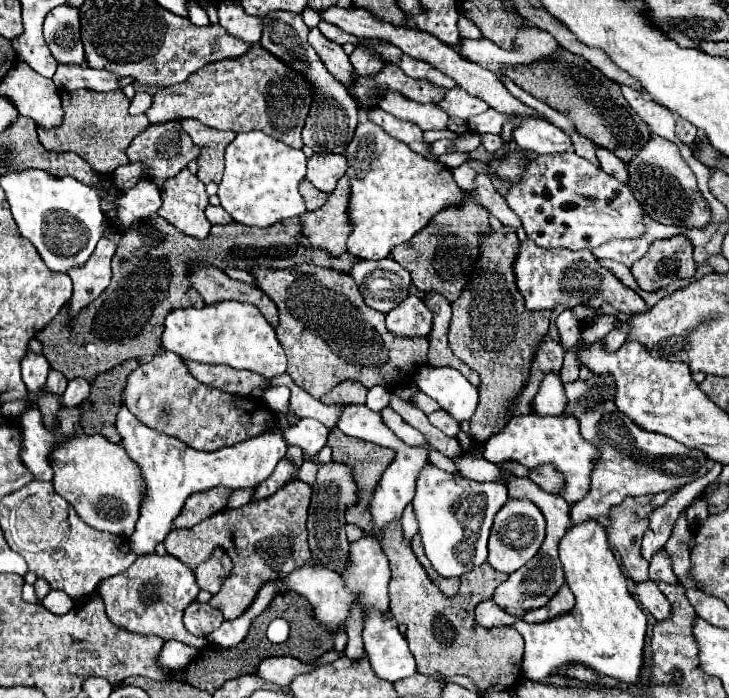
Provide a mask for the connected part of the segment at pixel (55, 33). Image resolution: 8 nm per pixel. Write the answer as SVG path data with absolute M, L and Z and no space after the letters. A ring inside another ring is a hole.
M69 5L55 7L45 17L45 43L57 63L83 65L85 53L79 35L79 11Z

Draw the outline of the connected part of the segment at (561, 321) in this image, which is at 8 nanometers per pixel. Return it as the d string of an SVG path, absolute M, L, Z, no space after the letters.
M561 311L555 319L555 325L561 333L561 345L565 349L571 349L575 345L579 345L579 335L581 335L581 327L579 321L575 319L575 315L571 311Z

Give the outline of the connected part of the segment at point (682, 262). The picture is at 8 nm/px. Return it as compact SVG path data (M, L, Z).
M681 235L665 241L655 241L645 257L633 263L631 273L643 291L657 291L675 279L693 277L693 243Z

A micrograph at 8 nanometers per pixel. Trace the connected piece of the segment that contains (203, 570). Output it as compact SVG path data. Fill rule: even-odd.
M215 549L213 555L195 569L195 579L199 589L217 593L221 587L221 581L229 575L229 571L231 571L229 555L223 549Z

